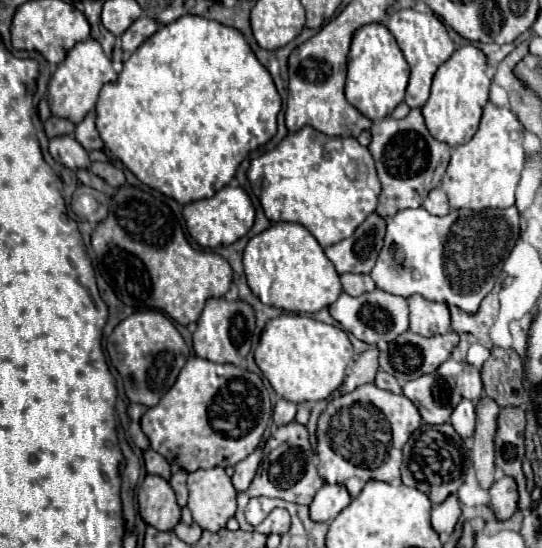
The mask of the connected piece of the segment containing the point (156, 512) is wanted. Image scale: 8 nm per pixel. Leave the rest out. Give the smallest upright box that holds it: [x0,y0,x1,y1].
[137,476,181,532]

